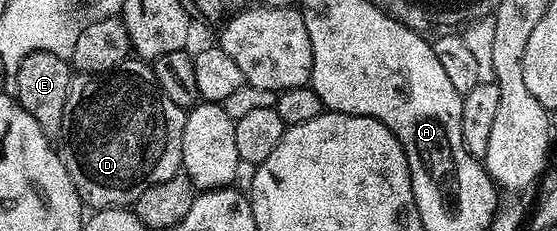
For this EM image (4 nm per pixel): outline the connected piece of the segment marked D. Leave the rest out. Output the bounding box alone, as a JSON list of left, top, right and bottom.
[59,57,185,209]

